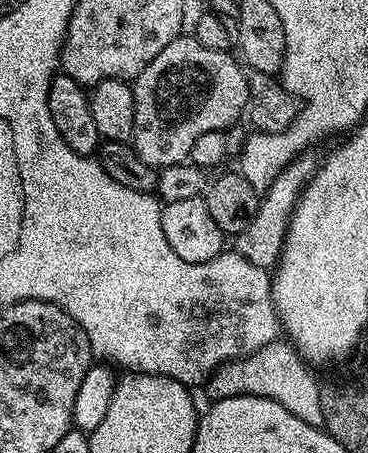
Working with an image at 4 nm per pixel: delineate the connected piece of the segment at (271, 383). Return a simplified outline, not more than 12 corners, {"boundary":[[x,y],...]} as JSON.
{"boundary":[[291,344],[222,364],[211,400],[268,397],[323,428],[322,387]]}

